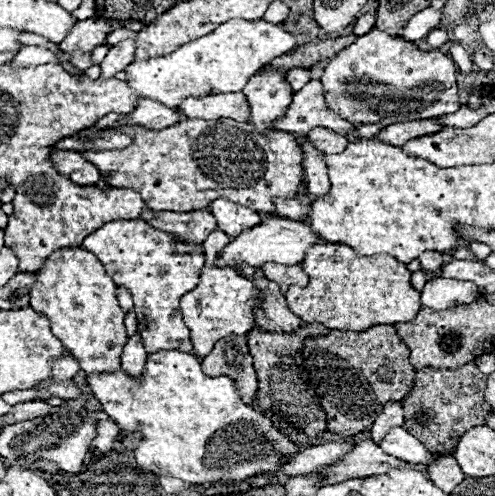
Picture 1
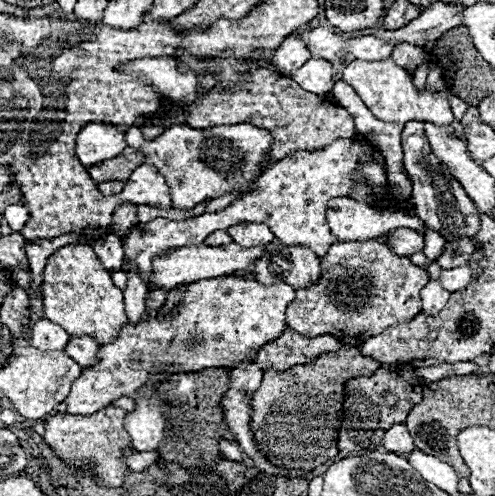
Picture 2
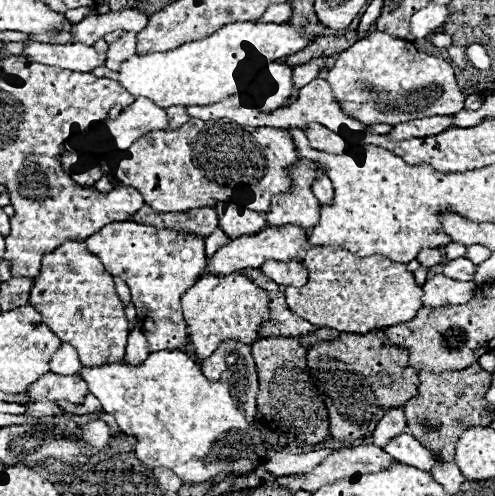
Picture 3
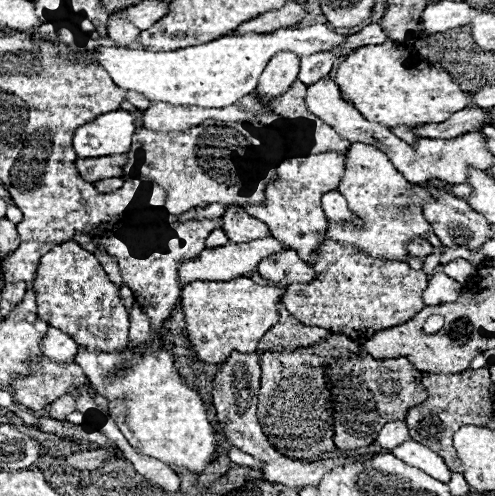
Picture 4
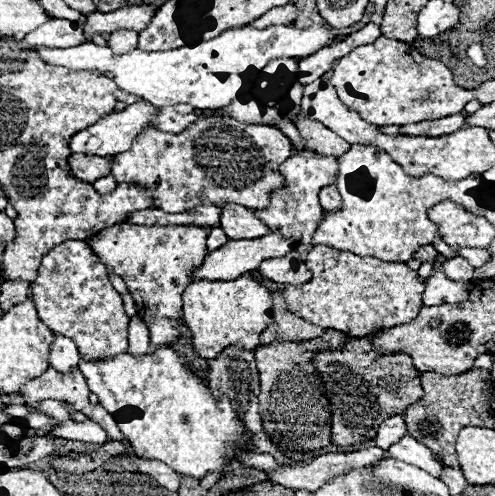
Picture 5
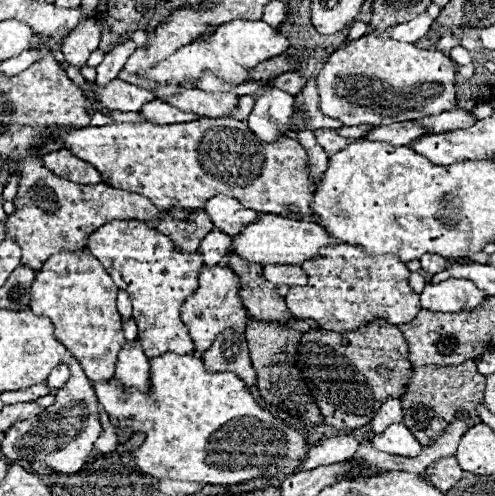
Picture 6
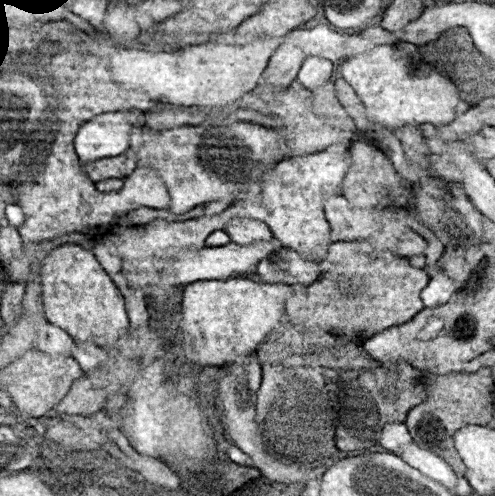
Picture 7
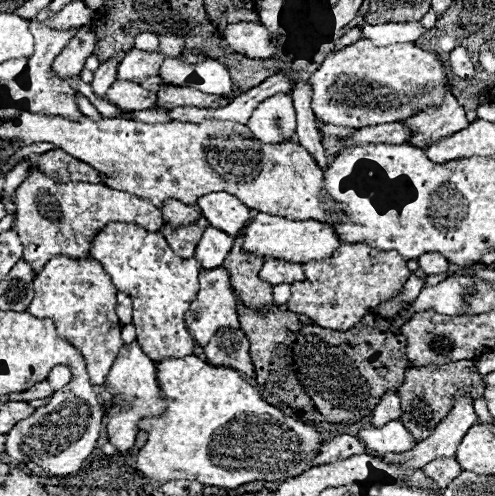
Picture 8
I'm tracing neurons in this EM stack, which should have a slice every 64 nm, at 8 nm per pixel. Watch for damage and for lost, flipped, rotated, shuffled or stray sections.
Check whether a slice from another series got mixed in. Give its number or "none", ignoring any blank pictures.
none

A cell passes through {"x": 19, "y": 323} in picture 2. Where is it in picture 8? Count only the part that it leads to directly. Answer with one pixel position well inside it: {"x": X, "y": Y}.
{"x": 15, "y": 292}

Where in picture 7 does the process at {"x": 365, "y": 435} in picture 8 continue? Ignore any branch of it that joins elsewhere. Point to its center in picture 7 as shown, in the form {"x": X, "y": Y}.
{"x": 438, "y": 469}

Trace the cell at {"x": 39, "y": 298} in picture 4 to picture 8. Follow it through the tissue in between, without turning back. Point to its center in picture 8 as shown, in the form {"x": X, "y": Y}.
{"x": 80, "y": 298}

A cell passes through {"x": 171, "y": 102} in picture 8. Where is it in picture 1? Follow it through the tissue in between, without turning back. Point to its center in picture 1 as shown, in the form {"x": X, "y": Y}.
{"x": 233, "y": 105}

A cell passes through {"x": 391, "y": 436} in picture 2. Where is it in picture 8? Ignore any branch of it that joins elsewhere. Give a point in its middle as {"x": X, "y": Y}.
{"x": 389, "y": 408}

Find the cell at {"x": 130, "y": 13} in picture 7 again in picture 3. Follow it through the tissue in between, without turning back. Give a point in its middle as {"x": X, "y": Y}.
{"x": 122, "y": 50}

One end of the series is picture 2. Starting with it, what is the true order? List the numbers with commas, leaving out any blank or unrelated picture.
2, 7, 4, 5, 3, 1, 6, 8

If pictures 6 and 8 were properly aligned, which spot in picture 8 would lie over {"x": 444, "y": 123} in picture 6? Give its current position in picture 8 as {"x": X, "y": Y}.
{"x": 444, "y": 123}

